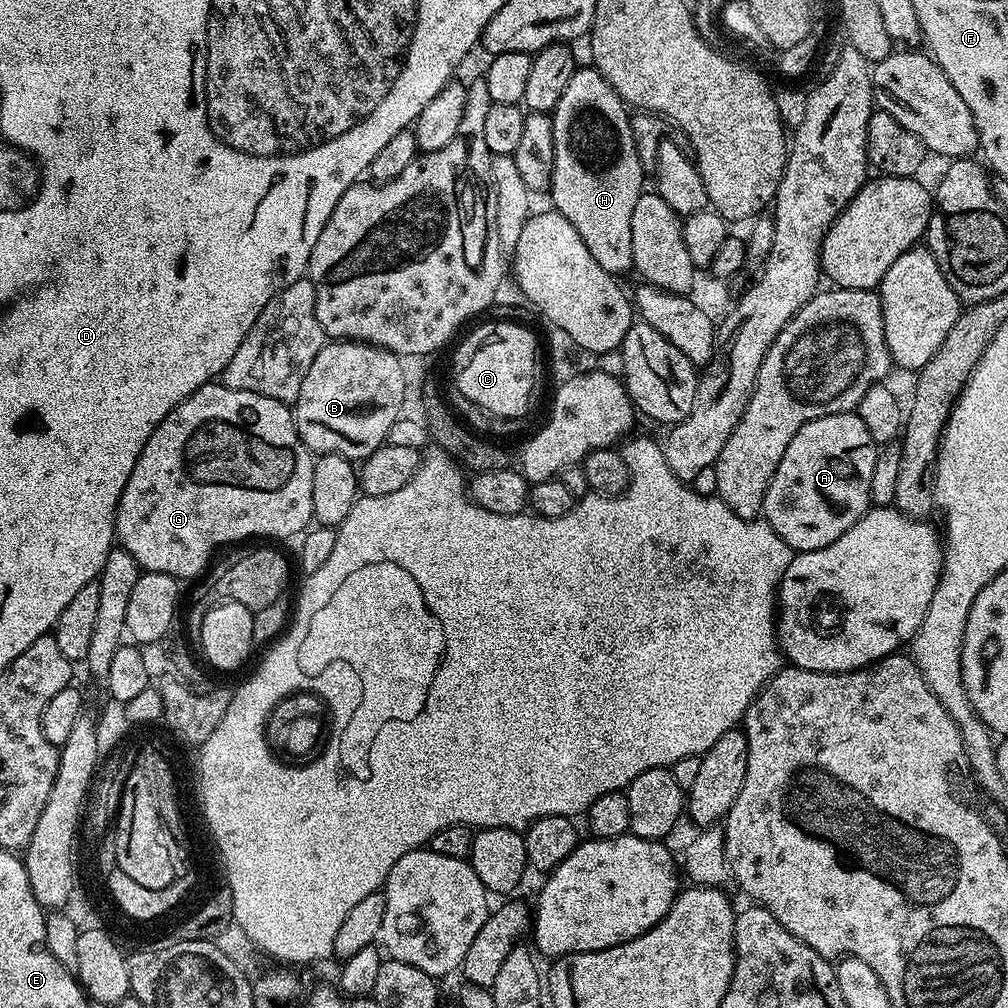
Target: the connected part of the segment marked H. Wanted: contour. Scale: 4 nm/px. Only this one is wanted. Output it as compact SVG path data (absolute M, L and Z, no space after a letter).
M595 66L577 67L576 72L566 82L562 98L558 98L552 117L554 134L554 166L552 167L551 207L562 214L578 230L578 238L586 242L586 250L594 257L594 262L602 270L613 274L633 271L632 255L634 245L630 242L630 218L645 187L646 169L638 158L638 150L632 133L632 121L624 99L606 82L604 75Z

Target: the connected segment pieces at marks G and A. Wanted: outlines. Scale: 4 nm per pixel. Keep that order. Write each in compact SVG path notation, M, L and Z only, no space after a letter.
M209 382L202 385L194 394L187 396L150 434L146 446L142 446L142 454L138 454L138 462L126 482L126 490L122 490L122 498L116 507L116 540L119 547L125 548L134 558L134 562L145 572L170 574L175 580L187 582L192 580L208 564L212 551L219 544L232 544L235 540L244 540L247 536L277 536L283 538L296 530L308 528L313 523L313 477L312 465L314 453L302 442L296 429L296 417L289 405L278 402L274 398L266 398L262 394L254 394L246 390L228 388L222 382Z
M856 412L830 414L822 418L814 418L814 422L806 422L794 438L790 438L790 446L786 446L786 454L782 454L782 462L778 462L778 470L774 470L774 478L764 495L763 519L784 539L797 553L813 552L819 548L830 546L854 522L868 511L870 507L870 478L874 478L874 462L878 455L878 445L870 438L870 430L866 430L866 422Z

